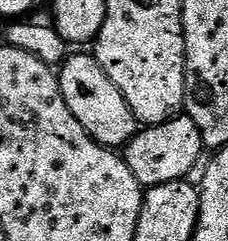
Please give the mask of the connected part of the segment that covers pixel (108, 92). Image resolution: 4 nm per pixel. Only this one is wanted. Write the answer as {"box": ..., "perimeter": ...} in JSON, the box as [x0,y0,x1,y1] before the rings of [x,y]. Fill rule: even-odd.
{"box":[57,53,137,148],"perimeter":[[[68,53],[57,70],[61,84],[61,96],[65,96],[65,104],[69,104],[69,112],[77,116],[77,124],[89,132],[95,142],[112,148],[126,147],[131,137],[137,133],[137,123],[129,104],[125,104],[125,96],[117,92],[117,84],[105,76],[101,64],[94,53]]]}

